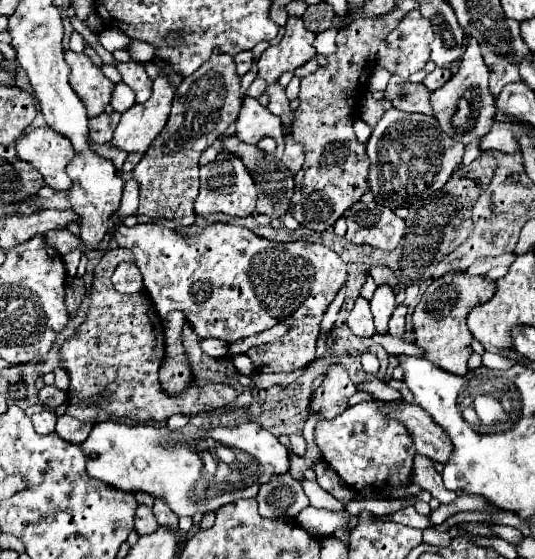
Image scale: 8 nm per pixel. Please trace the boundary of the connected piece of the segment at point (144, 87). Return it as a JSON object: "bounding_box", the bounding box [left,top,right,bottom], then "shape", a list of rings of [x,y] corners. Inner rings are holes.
{"bounding_box":[117,61,151,103],"shape":[[[129,61],[129,63],[117,63],[117,71],[121,73],[123,81],[135,91],[137,103],[145,103],[151,95],[151,79],[145,73],[145,67],[141,63]]]}

